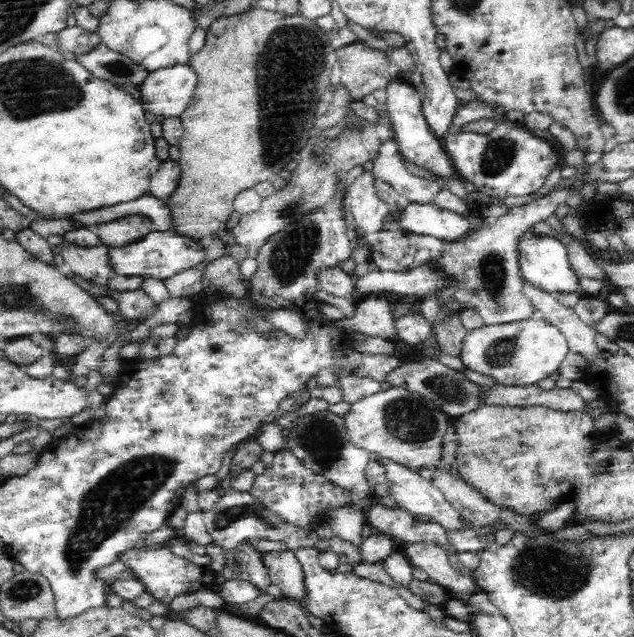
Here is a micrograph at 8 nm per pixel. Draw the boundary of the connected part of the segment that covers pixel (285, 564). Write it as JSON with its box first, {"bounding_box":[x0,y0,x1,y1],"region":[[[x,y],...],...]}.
{"bounding_box":[262,551,307,604],"region":[[[294,551],[262,553],[262,559],[274,591],[303,604],[307,596],[305,575]]]}

